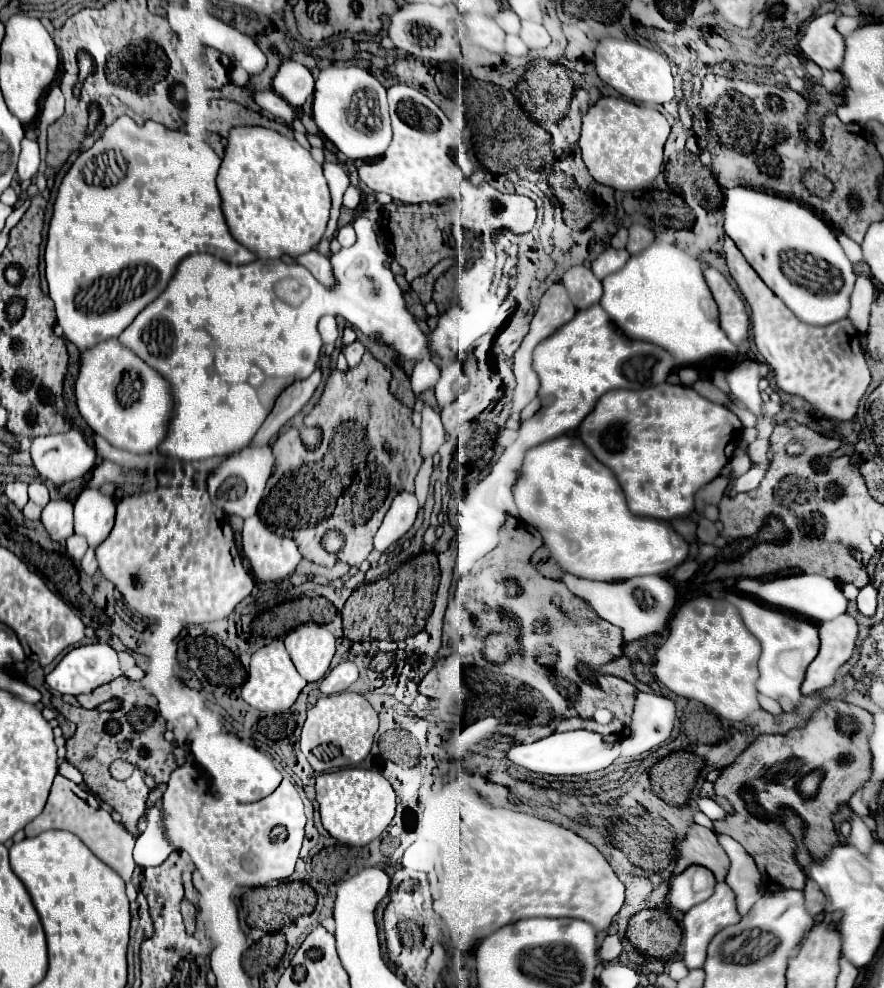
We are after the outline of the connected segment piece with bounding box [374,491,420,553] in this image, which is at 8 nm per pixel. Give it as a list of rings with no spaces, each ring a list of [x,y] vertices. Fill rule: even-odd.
[[[406,491],[398,493],[374,537],[374,549],[378,553],[384,553],[392,543],[396,543],[412,527],[418,509],[420,509],[420,503],[416,495]]]

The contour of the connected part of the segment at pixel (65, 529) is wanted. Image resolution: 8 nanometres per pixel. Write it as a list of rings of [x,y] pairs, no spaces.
[[[68,499],[60,501],[50,501],[44,511],[40,521],[44,523],[46,531],[54,541],[66,541],[74,533],[74,505]]]

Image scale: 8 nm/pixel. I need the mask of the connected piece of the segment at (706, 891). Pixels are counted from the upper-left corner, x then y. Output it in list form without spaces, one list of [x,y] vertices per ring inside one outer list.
[[[690,865],[680,875],[670,877],[670,891],[666,895],[666,903],[678,911],[688,911],[690,907],[706,901],[714,891],[714,875],[710,871],[702,871],[700,865]]]

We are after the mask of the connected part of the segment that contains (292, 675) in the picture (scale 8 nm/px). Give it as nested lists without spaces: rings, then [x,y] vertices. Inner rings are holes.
[[[274,639],[270,645],[264,645],[262,649],[258,649],[252,655],[250,675],[242,687],[242,699],[258,711],[286,713],[294,705],[294,701],[300,695],[300,691],[304,689],[304,685],[306,685],[306,679],[302,679],[300,673],[294,669],[294,665],[288,657],[288,651],[284,649],[282,639]]]

